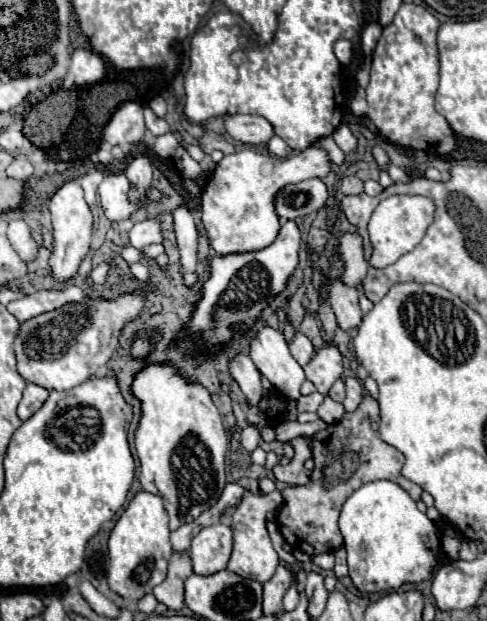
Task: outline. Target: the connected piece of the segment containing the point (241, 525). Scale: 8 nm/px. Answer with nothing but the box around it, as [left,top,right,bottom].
[228,490,283,582]

